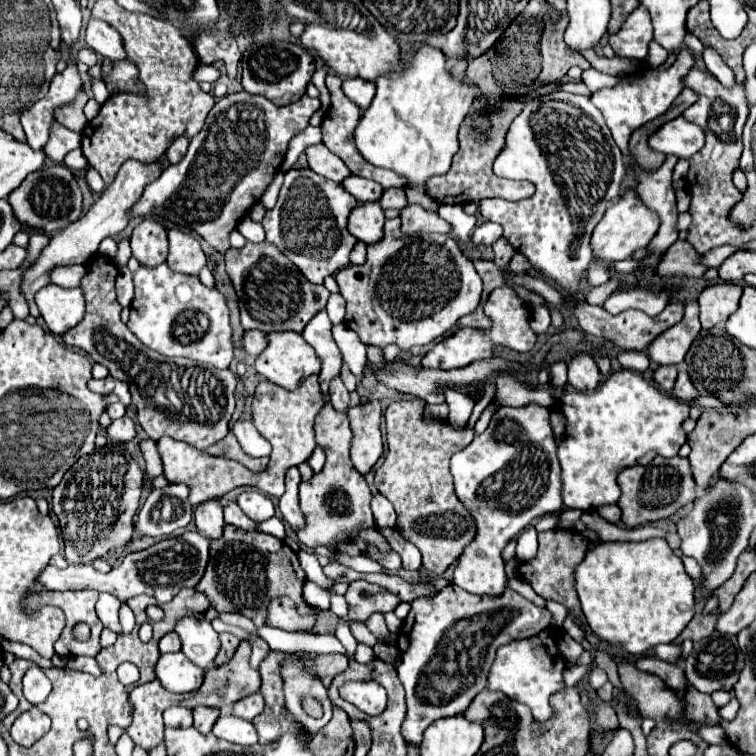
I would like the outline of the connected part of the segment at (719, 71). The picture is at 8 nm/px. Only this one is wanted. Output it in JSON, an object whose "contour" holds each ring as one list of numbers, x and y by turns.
{"contour":[[704,47,704,65,706,65,706,69,714,75,714,77,718,77,718,81,722,81,722,85,734,85,734,75,732,75,732,71,724,65,724,61,722,61,722,57,716,53,716,49,710,49,710,47]]}

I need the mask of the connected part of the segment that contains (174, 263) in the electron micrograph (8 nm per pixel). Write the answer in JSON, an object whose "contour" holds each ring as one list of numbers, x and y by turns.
{"contour":[[180,229,168,231,170,241,170,253,168,253,168,265,172,271,186,273,186,275,198,275,198,271,206,265,206,255,200,247,200,243]]}

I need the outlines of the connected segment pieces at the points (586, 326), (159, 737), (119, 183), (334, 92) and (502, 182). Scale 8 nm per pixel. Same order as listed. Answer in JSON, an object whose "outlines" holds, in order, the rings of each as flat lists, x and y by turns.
{"outlines":[[[576,301,574,305,566,305,566,307,578,319,578,325,580,325,580,329,584,329,584,333,606,339,606,341,614,343,616,347,620,347,624,351,644,351,652,343,652,339,656,339,660,333,664,333,668,327,676,325,684,317,684,305,680,301,668,303,666,309,656,317,648,317,646,313,636,311,636,309,622,311,620,315,614,317,608,311,604,311,600,305,588,305,588,303,582,303,582,301]],[[156,679,134,687,130,693,130,703,134,705,134,721,126,733,134,743,150,751,164,741,162,713,174,705,174,695,162,689,160,681]],[[126,161,122,165,122,169,118,171,114,183,104,189,104,193,90,207,90,211,50,239,48,247,44,247,44,251,38,257,38,261,24,273,22,293,26,295,26,299,30,303,30,315,35,318,40,317,40,311,36,307,36,303,34,303,34,295,36,295,36,291,40,291,44,285,50,283,48,273,54,267,60,267,60,265,74,265,74,263,86,265,88,259,98,251,98,245,100,245,100,241,104,237,114,237,120,231,124,231,128,221,130,221,130,209,134,207,138,197,142,197,144,185,154,181,154,179,158,179,158,173,162,173,162,163,160,161,156,161,152,165,142,165,142,161]],[[328,73,328,75,326,75,326,87,328,87,330,95,332,95,332,105,330,105,330,109,326,111,324,121,322,121,324,145,326,145,334,155,338,155,354,175,372,179,372,181,380,183,384,189,388,189,388,187,406,187,406,185,410,185,404,177,398,177,398,173,380,169,380,167,374,167,374,165,370,165,362,155,358,155,356,145,354,145,354,129,356,129,356,125,358,125,358,121,360,121,360,117,362,117,364,111,358,109,358,105,354,105,348,97,344,97,344,93,342,93,342,77,338,77,338,75,334,75,334,73]],[[512,101,510,105,502,105,502,109,498,109,498,113,482,113,482,109,476,113,470,113,464,119,464,123,460,125,460,133,458,133,460,149,452,159,452,167,444,175,430,177,430,181,426,183,426,193,430,197,434,197,438,203,454,203,454,205,462,205,468,201,478,203,484,197,502,197,502,199,510,199,510,201,530,197,534,193,532,183,508,181,508,179,500,179,492,173,492,163,496,161,498,153,506,147,504,141,506,141,510,123,522,109,524,109,524,103]]]}

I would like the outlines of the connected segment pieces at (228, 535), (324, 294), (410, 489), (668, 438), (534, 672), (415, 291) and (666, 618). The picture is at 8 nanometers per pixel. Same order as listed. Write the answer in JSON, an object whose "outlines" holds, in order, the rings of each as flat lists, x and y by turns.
{"outlines":[[[226,525,224,535,212,541,210,563,196,589,208,597,218,613,238,611,250,617,254,625,262,627,266,621,266,607,276,597,288,595,292,601,296,601,300,613,308,611,308,605,302,599,304,581,306,579,298,557,284,541,266,533,244,531,234,525]],[[248,243,244,249,230,249,224,253,226,257,226,271,232,279,232,285,236,289,238,307,240,307,240,319,244,329,268,329,272,325,272,315,290,315,288,319,280,321,280,329,292,329,302,331,306,327,306,321,318,313,318,309,324,309,330,297,330,291,324,285,314,285,298,273,298,269,286,261,284,255,274,249,270,253,270,243]],[[404,397,388,405,384,413,388,455,376,469,374,485,392,501,398,515,398,533,410,543,418,543,424,565,432,573,444,575,476,533,474,517,458,501,450,477,450,457,472,443,474,429,456,429,444,419,426,417,424,407,426,401,420,397]],[[628,369,612,373,592,393,568,391,558,401,562,401,562,411,566,417,566,435,562,445,558,447,558,459,562,467,562,503,568,509,592,511,604,503,616,503,620,499,616,477,622,469,636,465,636,459,652,449,662,457,674,457,678,455,678,449,686,443,682,421,688,417,690,405,672,395,664,395,664,391,660,391,654,383]],[[544,629,536,637,512,641,512,643,500,647,496,653,496,661,488,675,488,687,492,691,502,691,510,699,514,699,518,703,526,703,532,709,532,715,536,721,548,721,552,717,550,695,564,689,562,671,564,671,566,663,556,647,556,639,554,639,552,631,554,629]],[[388,219,384,225,384,239,380,243,368,245,366,265,350,265,338,271,334,277,338,281,342,297,346,299,344,323,358,333,362,343,378,347,386,347,388,343,400,345,402,349,428,345,440,339,448,329,452,329,460,317,472,313,482,297,480,275,450,235,404,235,400,231,400,219]],[[648,539,640,543,596,543,574,569,574,587,590,629,602,641,618,645,632,655,644,655,658,643,672,643,694,617,694,581,664,539]]]}

